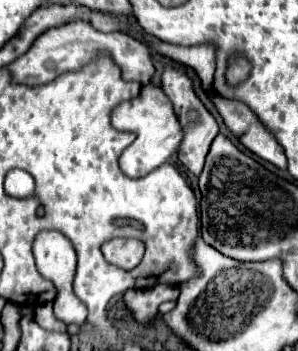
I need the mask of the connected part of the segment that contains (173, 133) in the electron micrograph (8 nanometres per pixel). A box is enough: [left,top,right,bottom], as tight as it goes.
[110,86,182,178]

